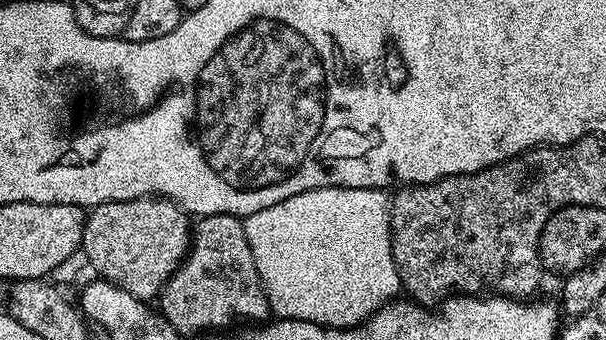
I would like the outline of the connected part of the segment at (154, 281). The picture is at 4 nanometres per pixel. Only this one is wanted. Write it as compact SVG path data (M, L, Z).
M154 196L92 207L85 219L81 252L100 279L123 288L131 296L153 300L185 261L190 241L190 215L176 202Z

